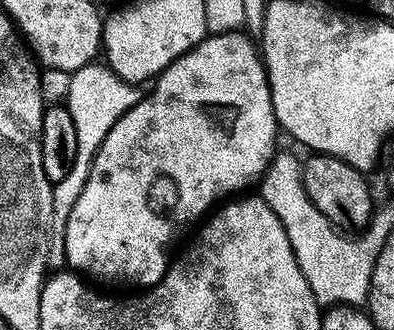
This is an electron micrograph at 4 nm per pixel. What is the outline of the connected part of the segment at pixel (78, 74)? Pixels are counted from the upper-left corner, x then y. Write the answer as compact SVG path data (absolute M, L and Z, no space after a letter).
M93 62L82 66L76 72L71 73L68 84L68 118L75 128L75 138L77 139L77 153L74 156L74 164L70 168L70 173L62 178L62 182L53 185L53 219L51 222L51 244L48 255L48 265L51 269L61 269L66 263L65 258L65 230L66 222L74 208L74 203L78 200L78 195L82 192L82 187L89 177L90 166L93 164L98 150L98 146L106 138L106 134L113 128L114 123L126 110L130 110L142 99L137 85L126 82L114 74L114 70L104 62Z

